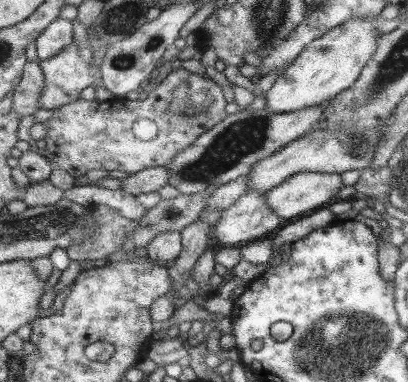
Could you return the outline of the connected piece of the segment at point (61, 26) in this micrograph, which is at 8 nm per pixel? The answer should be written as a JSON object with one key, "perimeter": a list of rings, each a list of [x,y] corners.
{"perimeter":[[[57,17],[35,40],[37,55],[40,60],[51,59],[59,55],[73,41],[73,18]]]}

